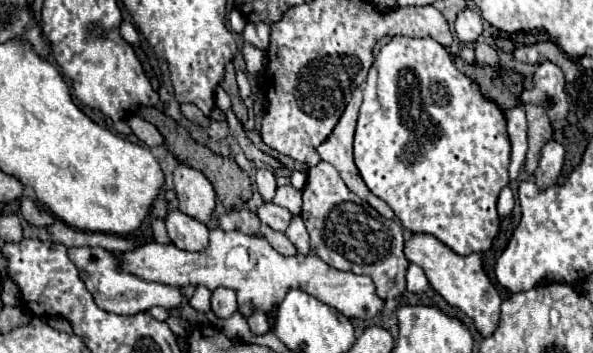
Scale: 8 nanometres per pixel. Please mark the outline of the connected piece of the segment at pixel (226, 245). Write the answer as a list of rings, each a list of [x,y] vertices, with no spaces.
[[[214,228],[214,230],[210,230],[210,244],[204,252],[186,252],[186,250],[178,250],[174,244],[164,246],[158,242],[148,242],[144,246],[138,246],[136,250],[120,252],[114,256],[118,262],[118,270],[134,274],[146,282],[160,282],[160,284],[170,284],[170,286],[198,286],[198,284],[202,284],[208,290],[214,290],[218,286],[232,288],[236,292],[236,298],[238,298],[238,312],[244,318],[248,318],[254,310],[262,310],[266,314],[272,312],[282,302],[286,292],[292,288],[298,288],[298,290],[304,290],[304,292],[316,296],[320,302],[340,310],[348,318],[372,318],[384,306],[384,302],[374,294],[372,278],[358,276],[354,272],[336,270],[336,268],[328,266],[324,260],[320,260],[316,254],[282,256],[262,236],[248,236],[244,232],[224,232],[220,228]]]

